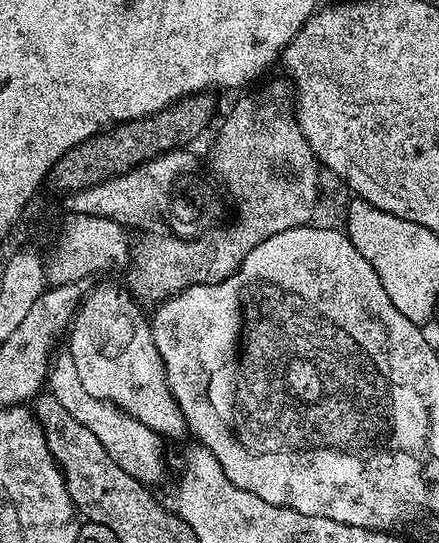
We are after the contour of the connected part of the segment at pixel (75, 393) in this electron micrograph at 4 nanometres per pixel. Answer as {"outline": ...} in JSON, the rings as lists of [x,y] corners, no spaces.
{"outline":[[[62,353],[60,356],[57,354],[53,358],[49,368],[48,389],[58,403],[74,416],[74,419],[88,427],[88,430],[100,440],[112,460],[125,473],[149,487],[155,486],[154,483],[163,479],[166,473],[163,438],[158,433],[150,431],[144,423],[139,423],[124,409],[88,394],[87,390],[84,390],[71,354]]]}

